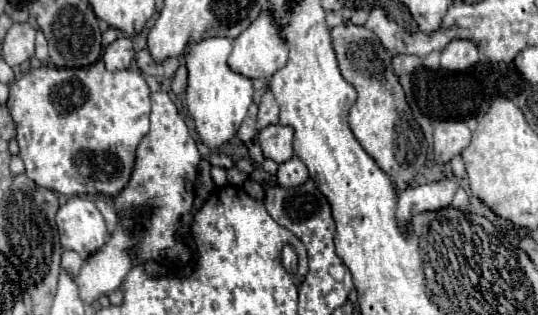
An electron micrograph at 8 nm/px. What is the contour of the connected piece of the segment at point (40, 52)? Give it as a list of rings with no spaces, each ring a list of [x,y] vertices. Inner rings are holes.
[[[38,29],[36,33],[36,59],[40,59],[42,63],[48,63],[48,45],[46,45],[46,39],[44,39],[44,33]]]

